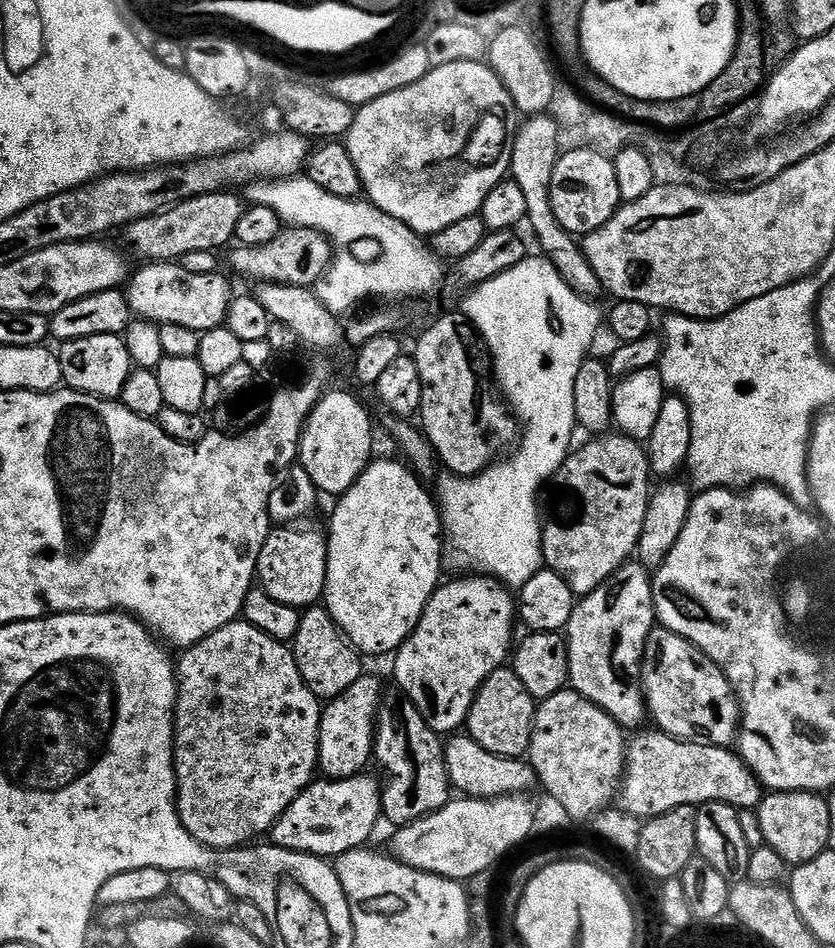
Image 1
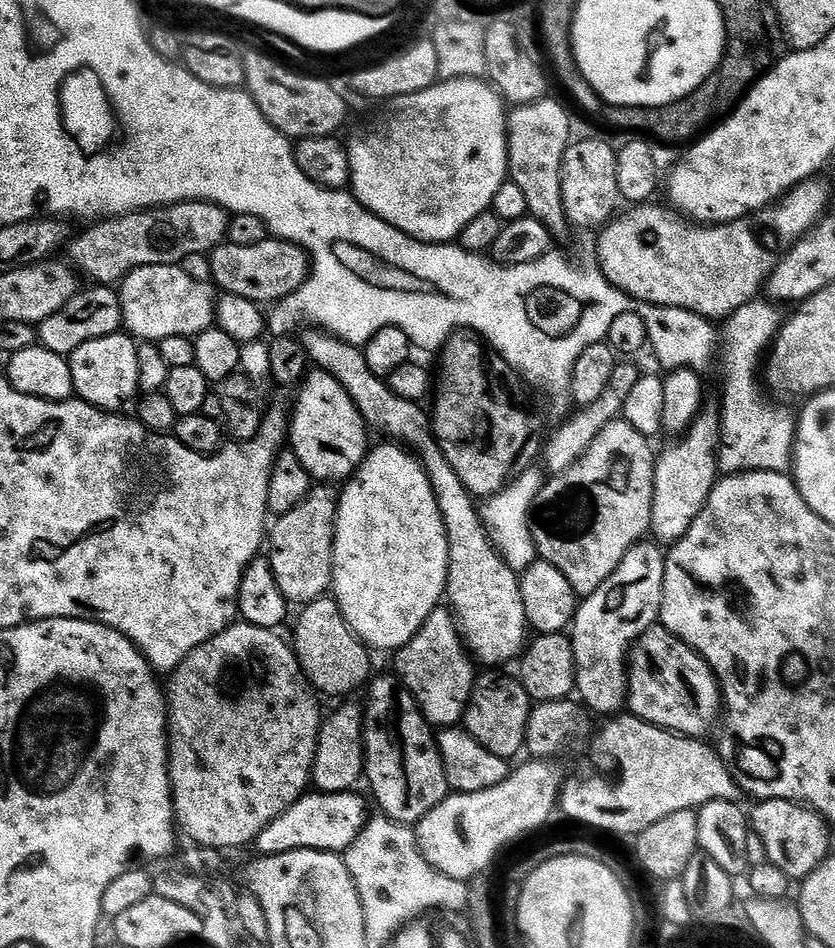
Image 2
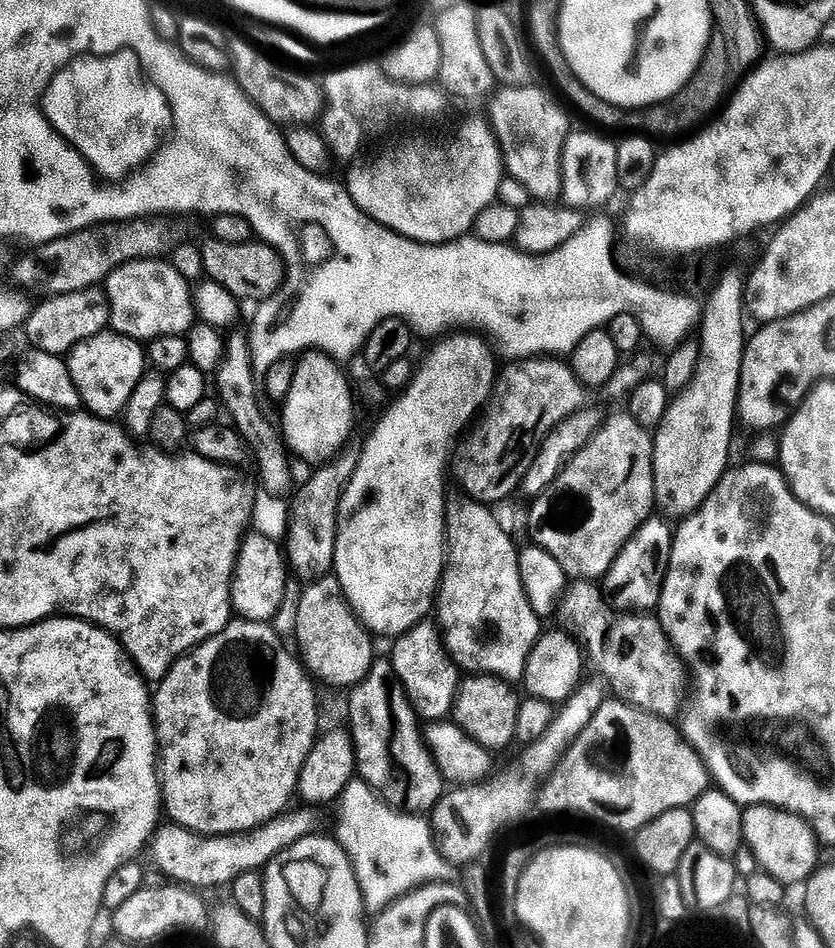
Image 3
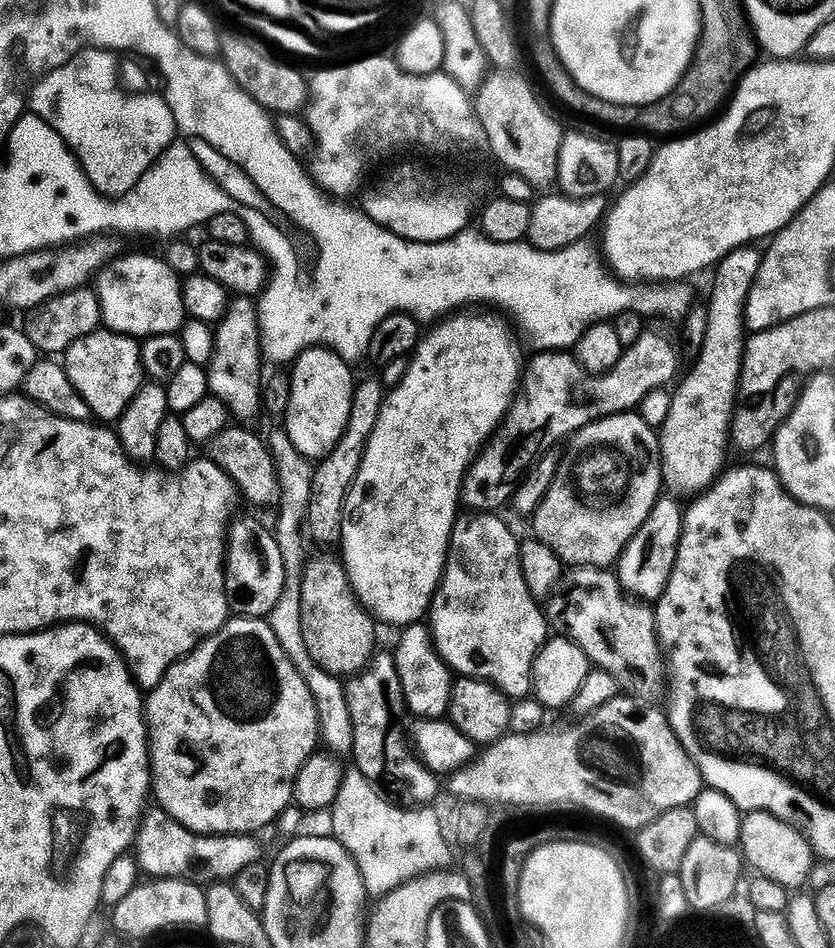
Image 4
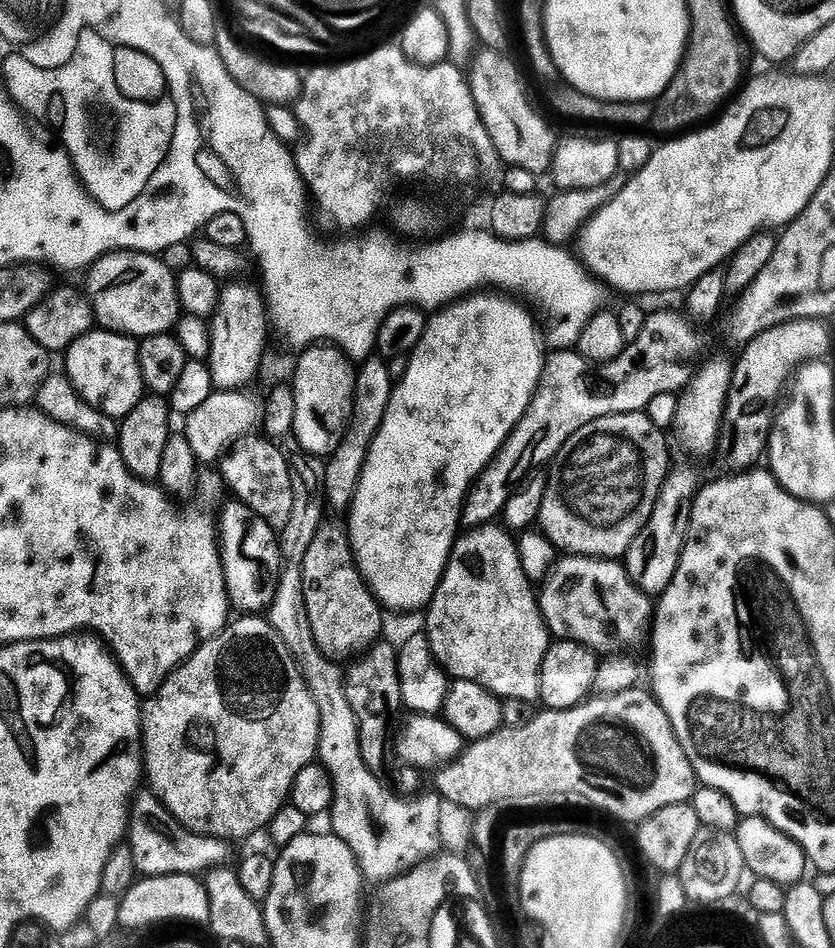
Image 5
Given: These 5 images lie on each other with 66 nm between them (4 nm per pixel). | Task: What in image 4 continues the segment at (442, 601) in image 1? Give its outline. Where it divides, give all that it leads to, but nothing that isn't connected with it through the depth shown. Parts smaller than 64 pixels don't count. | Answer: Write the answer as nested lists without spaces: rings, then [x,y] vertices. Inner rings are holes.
[[[423,623],[413,624],[401,631],[400,645],[394,648],[398,678],[402,682],[404,703],[409,713],[416,718],[435,720],[443,717],[448,711],[448,703],[452,697],[454,673],[444,663],[432,639],[432,633]]]

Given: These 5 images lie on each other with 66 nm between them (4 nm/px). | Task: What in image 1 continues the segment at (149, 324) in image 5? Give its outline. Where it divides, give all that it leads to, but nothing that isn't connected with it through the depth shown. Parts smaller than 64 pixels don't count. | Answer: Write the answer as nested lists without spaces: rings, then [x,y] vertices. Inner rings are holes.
[[[148,262],[144,265],[145,268],[137,276],[135,273],[126,284],[128,305],[139,319],[157,325],[186,326],[201,334],[219,328],[227,321],[234,290],[219,271],[190,274],[176,262]]]

